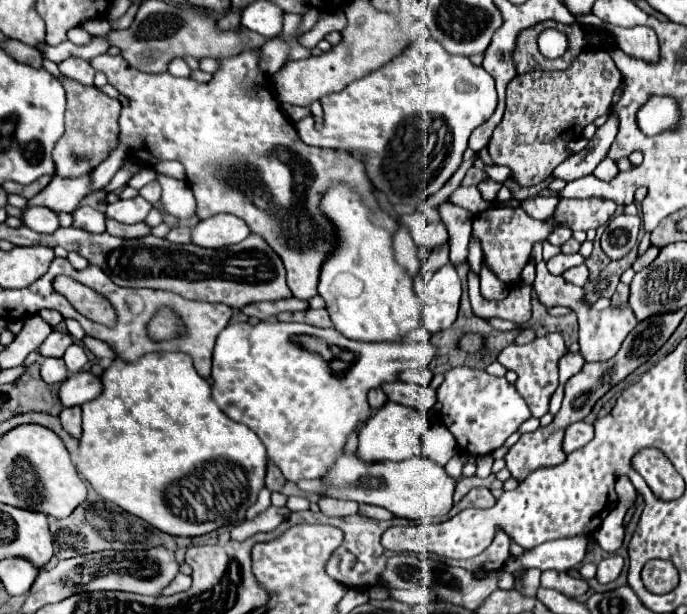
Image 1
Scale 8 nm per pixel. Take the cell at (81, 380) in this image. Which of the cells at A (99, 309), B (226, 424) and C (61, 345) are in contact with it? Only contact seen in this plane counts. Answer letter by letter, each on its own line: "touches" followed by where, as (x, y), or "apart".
A: apart
B: touches (97, 395)
C: apart

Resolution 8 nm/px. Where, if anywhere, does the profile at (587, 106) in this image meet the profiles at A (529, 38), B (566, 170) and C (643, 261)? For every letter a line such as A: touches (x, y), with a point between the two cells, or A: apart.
A: touches (531, 70)
B: touches (561, 163)
C: apart

